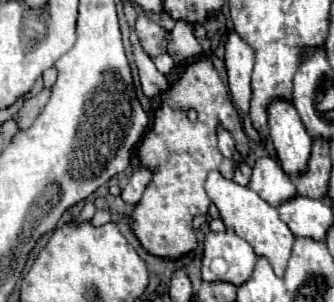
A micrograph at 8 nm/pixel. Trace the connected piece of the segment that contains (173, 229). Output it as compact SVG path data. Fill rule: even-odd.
M197 59L195 63L189 63L177 83L161 95L161 103L153 113L151 127L137 147L139 167L149 169L153 177L141 201L129 213L129 219L135 237L147 253L167 261L177 261L195 251L197 237L193 229L193 217L205 215L211 205L211 199L205 193L205 177L215 169L225 179L233 179L237 167L233 159L221 155L217 147L217 127L223 127L233 135L241 159L247 159L249 141L237 109L229 101L227 85L223 83L211 59ZM187 109L197 111L195 121L187 119Z

